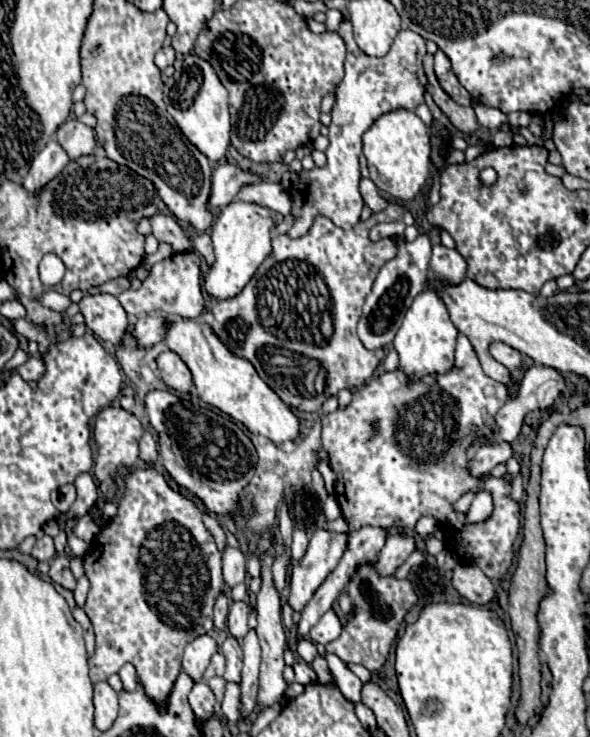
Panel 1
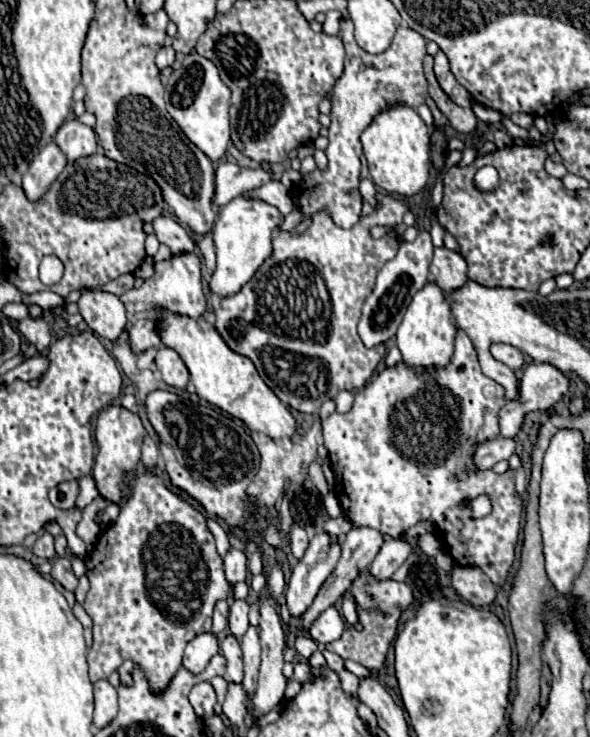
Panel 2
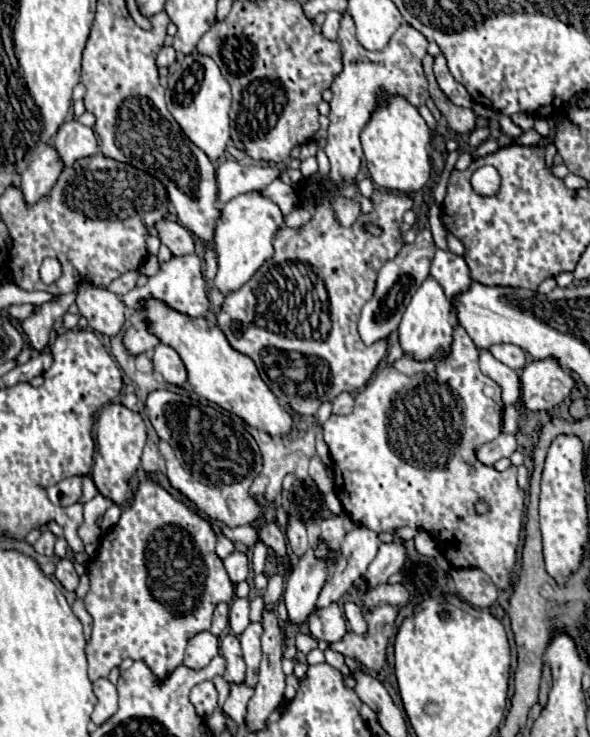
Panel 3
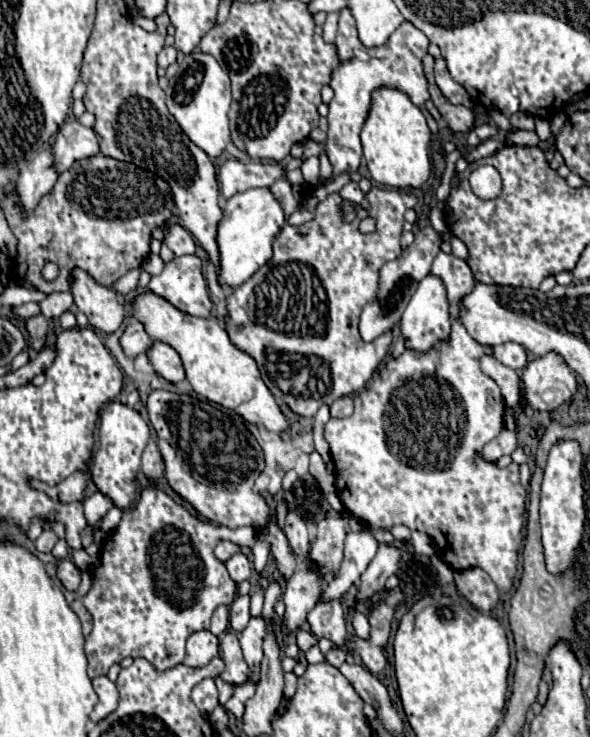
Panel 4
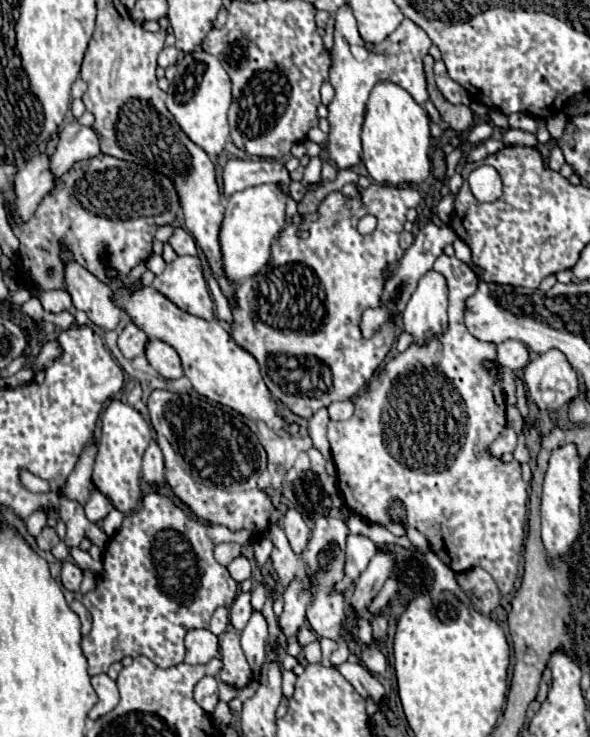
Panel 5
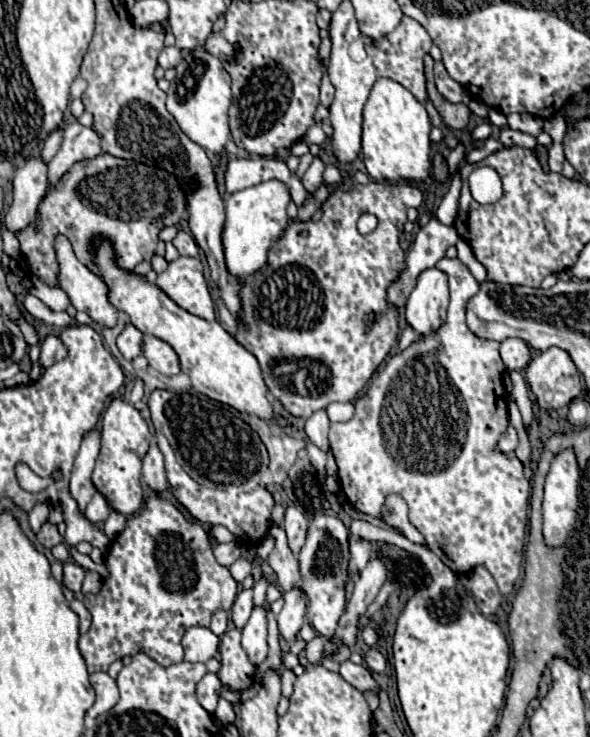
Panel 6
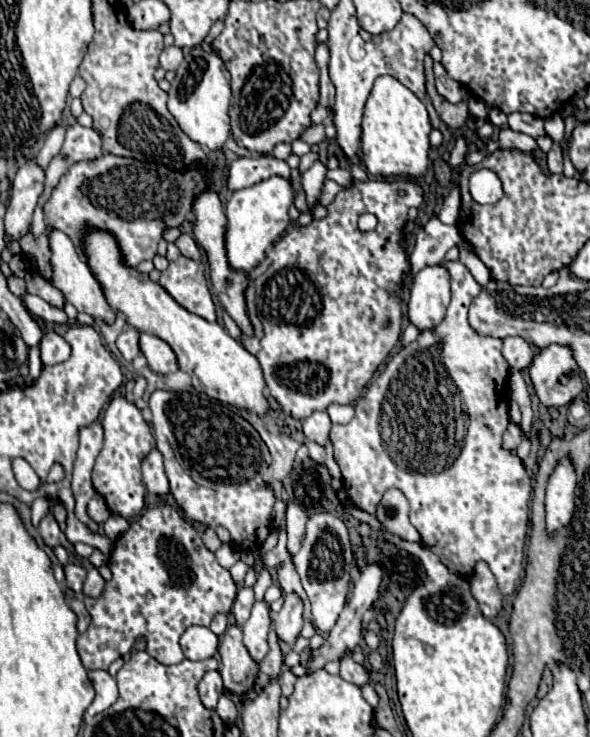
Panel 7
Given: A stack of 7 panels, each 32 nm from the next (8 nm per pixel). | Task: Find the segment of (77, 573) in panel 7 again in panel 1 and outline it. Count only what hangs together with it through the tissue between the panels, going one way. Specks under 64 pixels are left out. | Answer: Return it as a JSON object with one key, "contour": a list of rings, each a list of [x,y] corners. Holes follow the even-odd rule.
{"contour":[[[56,556],[54,560],[50,560],[50,570],[48,570],[48,576],[58,582],[60,586],[64,586],[66,590],[74,590],[76,588],[76,580],[70,572],[70,566],[68,566],[68,558],[66,556]]]}

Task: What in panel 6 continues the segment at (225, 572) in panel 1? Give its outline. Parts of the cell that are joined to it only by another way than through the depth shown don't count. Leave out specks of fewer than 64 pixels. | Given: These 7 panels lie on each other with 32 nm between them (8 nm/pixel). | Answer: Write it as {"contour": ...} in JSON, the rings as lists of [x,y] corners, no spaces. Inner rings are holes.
{"contour":[[[238,558],[230,568],[230,574],[232,574],[232,578],[240,584],[246,576],[250,576],[250,562],[248,560],[244,560],[244,558]]]}

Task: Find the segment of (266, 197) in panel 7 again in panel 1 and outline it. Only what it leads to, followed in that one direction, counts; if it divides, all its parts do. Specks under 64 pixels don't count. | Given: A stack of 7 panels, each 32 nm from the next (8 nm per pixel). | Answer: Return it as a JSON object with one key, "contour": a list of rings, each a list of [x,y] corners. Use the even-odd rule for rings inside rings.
{"contour":[[[234,200],[222,208],[218,220],[210,230],[214,246],[214,262],[208,266],[204,276],[204,290],[212,298],[230,300],[232,296],[238,296],[242,292],[242,288],[254,276],[256,268],[270,254],[270,232],[274,226],[276,226],[276,212],[262,208],[258,204]]]}

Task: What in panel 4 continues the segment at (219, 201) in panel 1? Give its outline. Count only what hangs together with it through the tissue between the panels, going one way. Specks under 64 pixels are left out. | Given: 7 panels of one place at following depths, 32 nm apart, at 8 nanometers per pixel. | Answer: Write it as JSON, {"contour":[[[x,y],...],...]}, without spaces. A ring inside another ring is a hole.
{"contour":[[[226,160],[220,166],[218,178],[220,178],[220,196],[228,200],[234,194],[246,192],[250,188],[270,186],[278,178],[284,178],[284,168],[276,162],[242,164],[238,160]]]}

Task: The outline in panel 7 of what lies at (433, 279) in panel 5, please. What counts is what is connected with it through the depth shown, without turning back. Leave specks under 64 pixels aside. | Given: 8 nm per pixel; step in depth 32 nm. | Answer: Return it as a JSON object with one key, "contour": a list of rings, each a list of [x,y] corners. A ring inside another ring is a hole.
{"contour":[[[428,266],[414,276],[408,300],[408,320],[420,330],[432,330],[450,302],[450,276],[442,266]]]}

